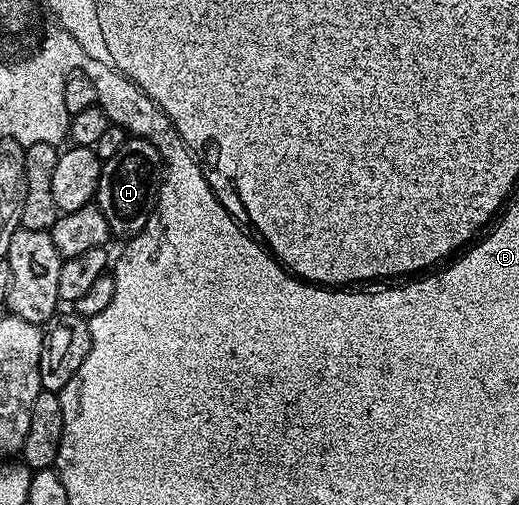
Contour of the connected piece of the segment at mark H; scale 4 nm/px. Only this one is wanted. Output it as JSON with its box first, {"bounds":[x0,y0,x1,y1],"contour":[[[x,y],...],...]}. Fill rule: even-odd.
{"bounds":[94,137,161,238],"contour":[[[131,137],[101,167],[101,179],[95,192],[94,204],[105,215],[112,234],[116,238],[136,237],[149,223],[149,215],[155,209],[155,196],[159,193],[161,162],[157,147],[140,137]]]}

